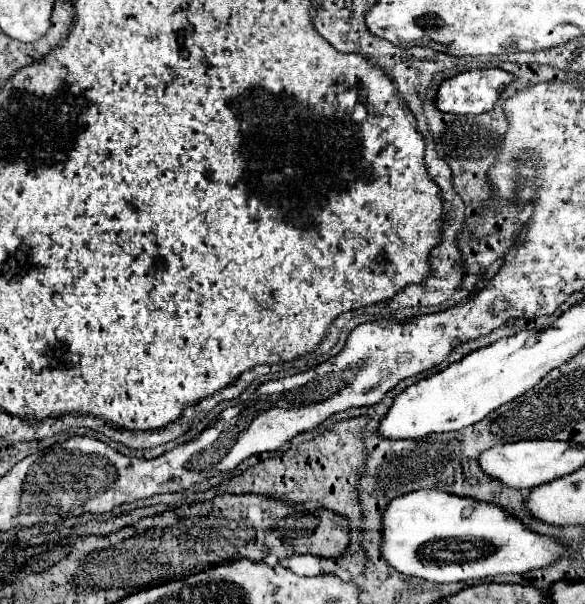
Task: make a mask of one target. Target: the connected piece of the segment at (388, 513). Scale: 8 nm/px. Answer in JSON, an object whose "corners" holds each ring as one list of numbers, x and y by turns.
{"corners":[[419,489,407,495,395,497,383,511,381,517,381,557,395,571,419,577,433,583,453,583,453,581,473,581,485,579,503,573,527,573,531,569,545,567,547,563,555,563,555,557,563,555,563,545,555,543,555,539,545,539,533,531,529,531,521,521,511,517,489,503,475,503,473,499,459,499,455,495,447,495,437,489]]}

